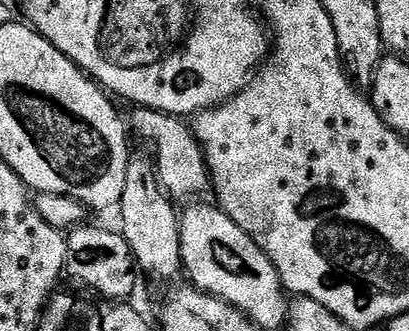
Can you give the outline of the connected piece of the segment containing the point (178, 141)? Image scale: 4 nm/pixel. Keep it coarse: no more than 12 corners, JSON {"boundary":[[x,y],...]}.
{"boundary":[[135,108],[130,129],[154,151],[175,200],[208,189],[203,149],[182,117]]}

